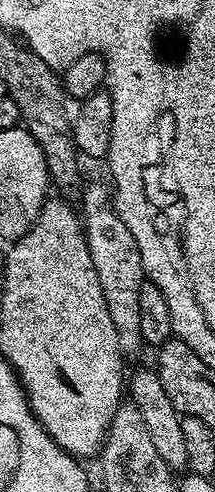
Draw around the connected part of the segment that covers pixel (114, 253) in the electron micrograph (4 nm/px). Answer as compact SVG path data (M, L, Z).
M106 181L91 182L83 190L83 210L81 206L81 221L83 233L87 236L89 256L93 256L93 268L97 268L97 280L101 284L101 293L105 296L105 308L109 308L109 317L113 320L113 328L119 333L119 349L124 355L130 356L144 345L141 332L141 307L137 299L141 293L141 284L144 282L143 269L141 268L141 254L137 252L137 242L129 233L129 228L121 224L121 216L117 216L115 205L111 203L112 187Z

